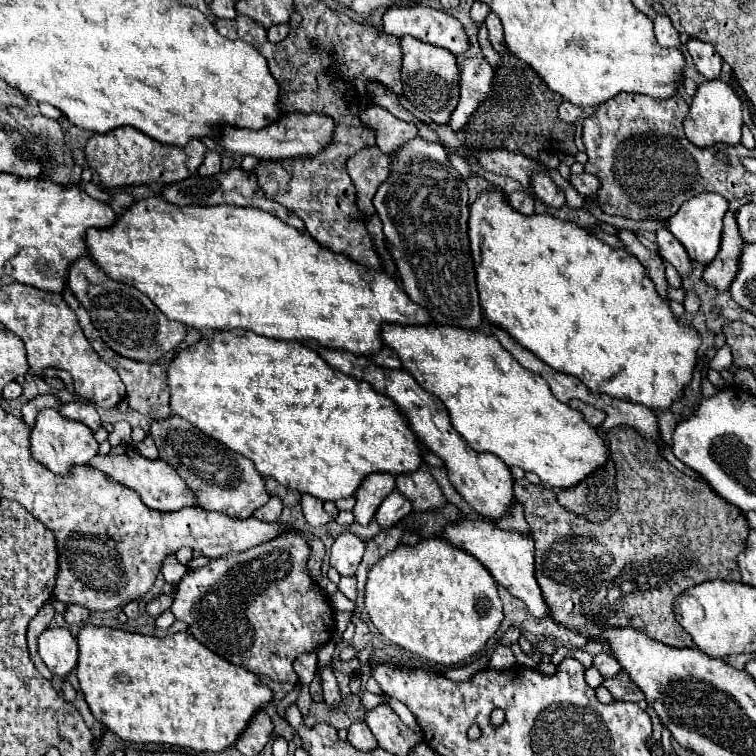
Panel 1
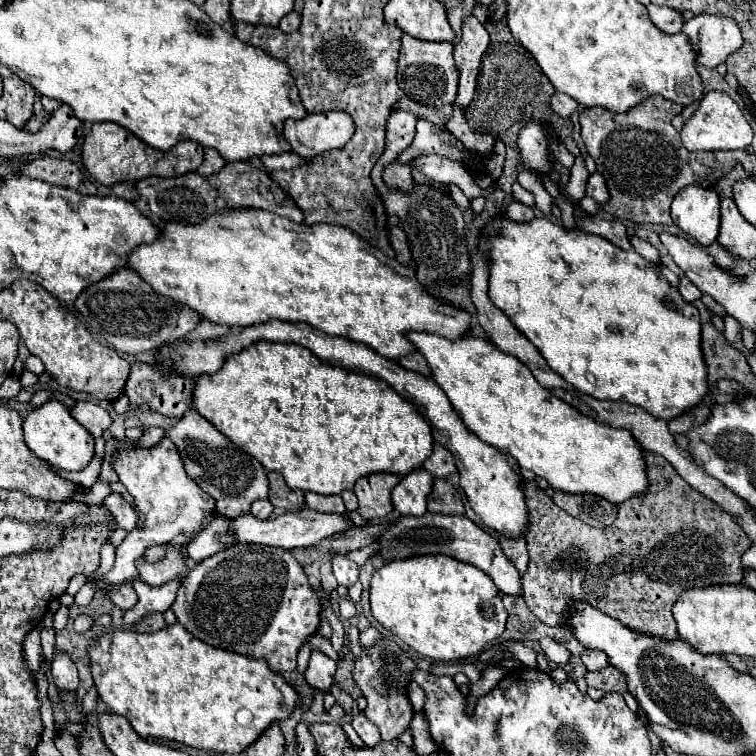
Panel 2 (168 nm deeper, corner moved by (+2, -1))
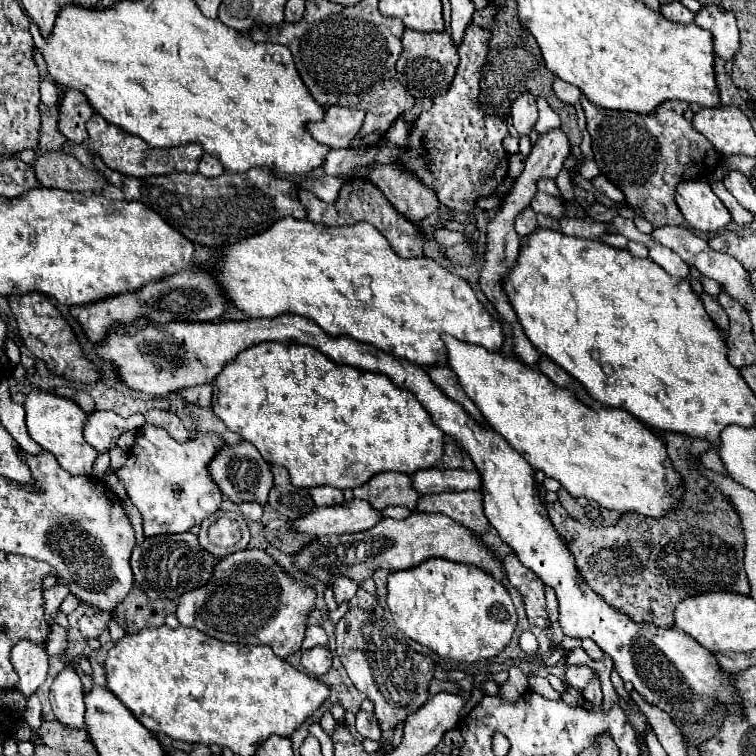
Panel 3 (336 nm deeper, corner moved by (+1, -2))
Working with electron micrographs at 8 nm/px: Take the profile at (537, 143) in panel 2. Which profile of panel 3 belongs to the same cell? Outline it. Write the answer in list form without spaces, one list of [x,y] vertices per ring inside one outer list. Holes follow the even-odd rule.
[[[523,94],[513,102],[511,110],[511,120],[519,136],[529,136],[531,128],[537,122],[537,102],[531,94]]]

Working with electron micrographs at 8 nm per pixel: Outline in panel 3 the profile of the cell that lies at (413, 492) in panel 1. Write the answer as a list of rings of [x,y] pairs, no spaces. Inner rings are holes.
[[[465,490],[465,492],[443,492],[419,498],[417,502],[419,512],[439,512],[455,522],[467,526],[477,536],[485,534],[489,528],[489,520],[483,514],[481,492],[479,490]]]

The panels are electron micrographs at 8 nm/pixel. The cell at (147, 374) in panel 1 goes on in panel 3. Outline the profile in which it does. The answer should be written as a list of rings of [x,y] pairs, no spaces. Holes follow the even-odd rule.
[[[201,384],[201,386],[191,386],[185,390],[175,392],[179,398],[183,398],[189,404],[209,408],[211,406],[211,396],[213,396],[213,384]]]

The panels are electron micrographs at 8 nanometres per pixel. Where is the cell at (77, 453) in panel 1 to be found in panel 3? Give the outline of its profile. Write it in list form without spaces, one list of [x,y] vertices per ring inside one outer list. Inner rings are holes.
[[[31,392],[25,400],[25,412],[27,412],[27,430],[29,436],[45,450],[51,452],[57,462],[73,476],[91,476],[93,474],[93,462],[97,458],[97,450],[89,446],[83,438],[83,424],[87,420],[87,414],[69,398],[55,396],[51,392]]]

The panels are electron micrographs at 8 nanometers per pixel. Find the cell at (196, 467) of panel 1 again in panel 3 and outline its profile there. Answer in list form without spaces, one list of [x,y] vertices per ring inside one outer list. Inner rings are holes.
[[[241,440],[235,446],[225,444],[223,450],[219,450],[215,454],[213,462],[209,462],[209,476],[219,486],[221,494],[227,496],[235,504],[241,504],[241,502],[267,504],[267,496],[269,496],[269,490],[273,486],[271,466],[261,458],[257,448],[253,448],[247,440]]]

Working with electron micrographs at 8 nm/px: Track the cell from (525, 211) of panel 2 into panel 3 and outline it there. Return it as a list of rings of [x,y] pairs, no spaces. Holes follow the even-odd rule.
[[[525,208],[517,218],[515,218],[515,230],[519,236],[527,236],[537,228],[537,218],[533,208]]]

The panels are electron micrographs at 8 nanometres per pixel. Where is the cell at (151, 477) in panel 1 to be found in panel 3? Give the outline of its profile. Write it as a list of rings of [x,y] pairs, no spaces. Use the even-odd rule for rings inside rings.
[[[145,424],[137,430],[137,440],[129,450],[129,458],[115,474],[143,516],[145,538],[187,532],[219,510],[223,494],[209,478],[207,464],[223,444],[225,442],[217,434],[199,434],[195,440],[181,444],[157,426]]]

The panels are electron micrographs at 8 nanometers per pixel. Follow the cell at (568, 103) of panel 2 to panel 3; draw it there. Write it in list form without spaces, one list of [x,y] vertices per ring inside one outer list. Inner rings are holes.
[[[555,78],[555,82],[553,82],[553,92],[565,104],[575,104],[581,98],[581,90],[579,88],[575,88],[575,86],[559,80],[559,78]]]

